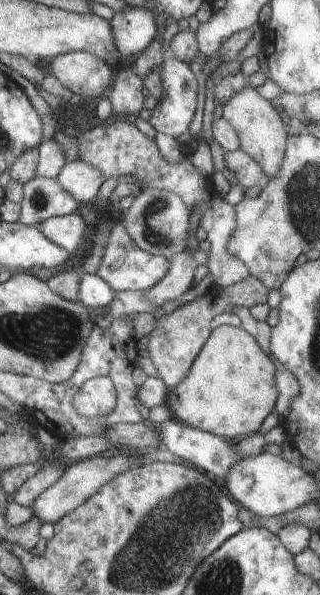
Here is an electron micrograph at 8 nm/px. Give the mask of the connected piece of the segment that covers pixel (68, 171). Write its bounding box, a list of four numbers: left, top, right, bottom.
[57,160,105,204]

